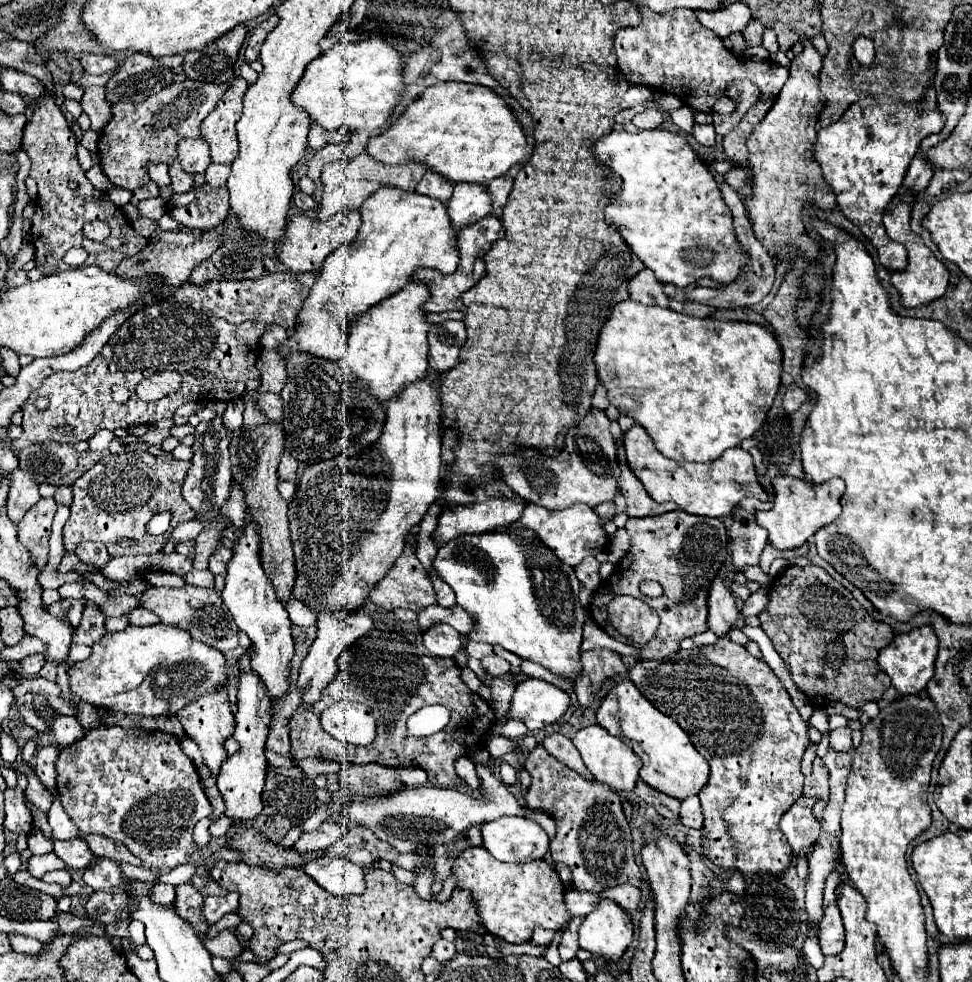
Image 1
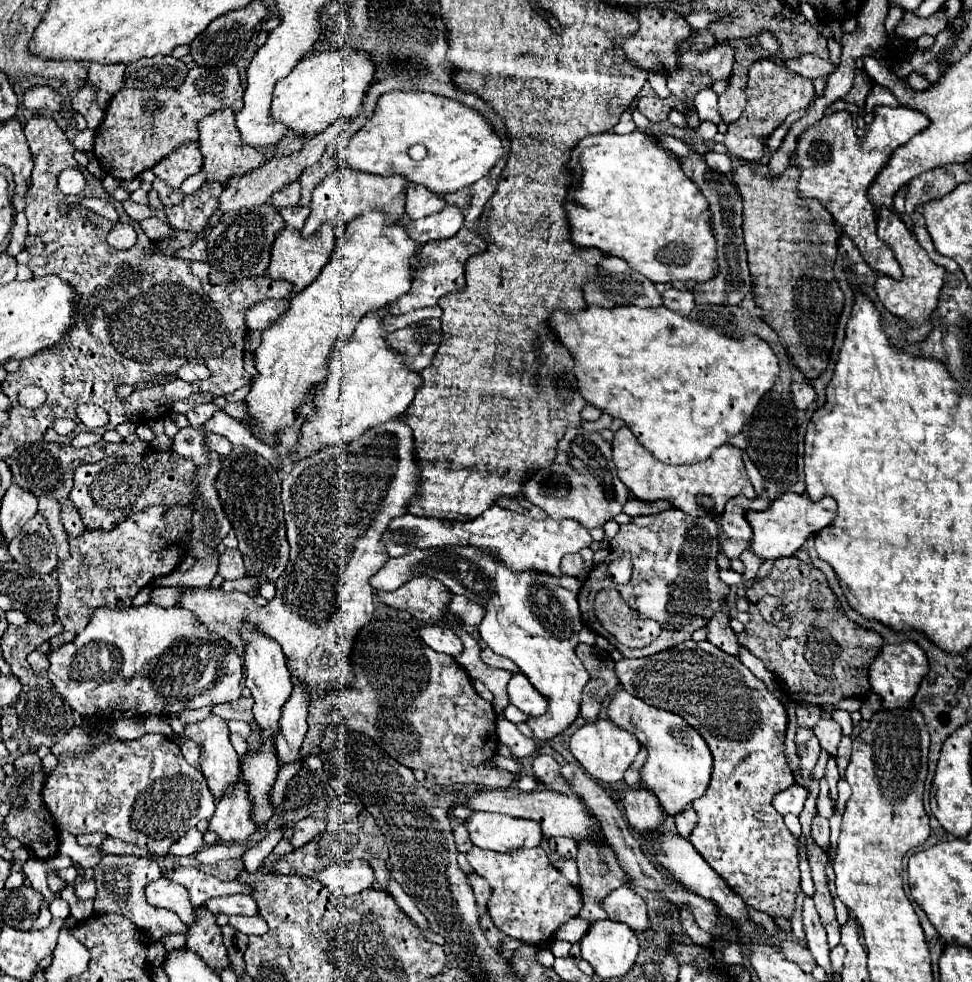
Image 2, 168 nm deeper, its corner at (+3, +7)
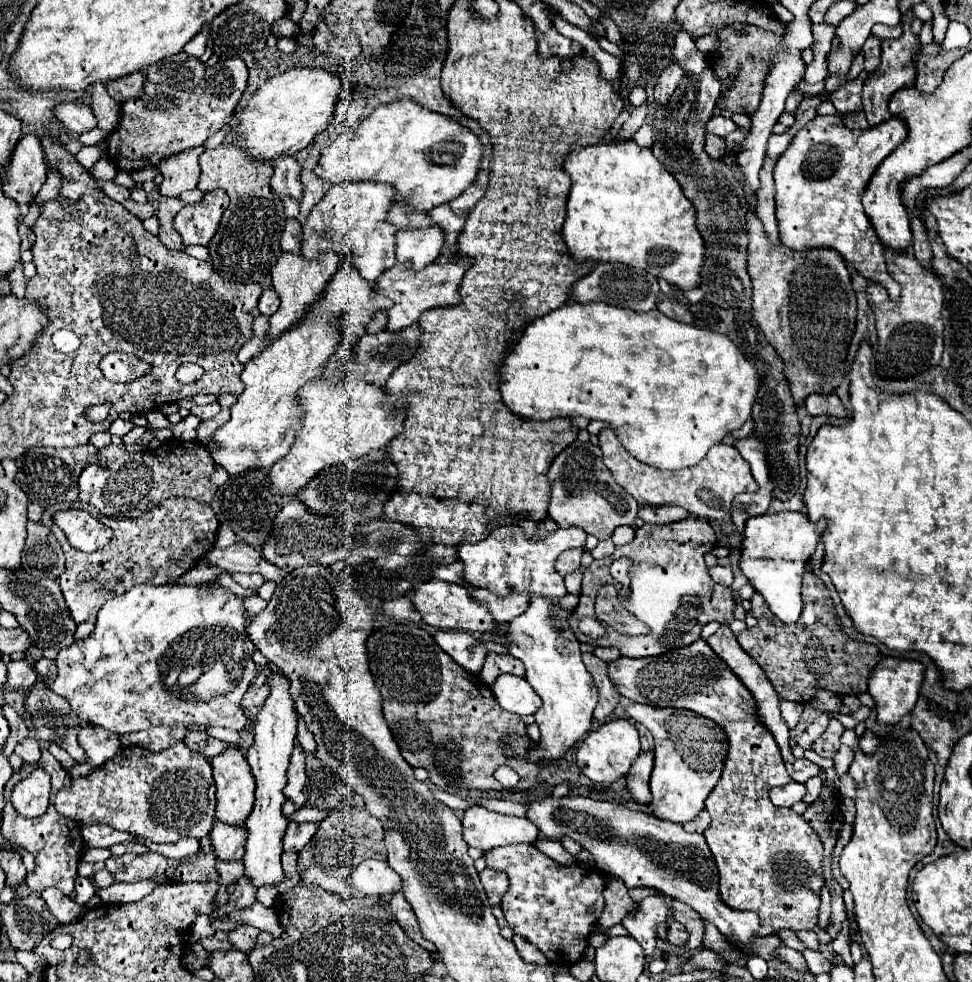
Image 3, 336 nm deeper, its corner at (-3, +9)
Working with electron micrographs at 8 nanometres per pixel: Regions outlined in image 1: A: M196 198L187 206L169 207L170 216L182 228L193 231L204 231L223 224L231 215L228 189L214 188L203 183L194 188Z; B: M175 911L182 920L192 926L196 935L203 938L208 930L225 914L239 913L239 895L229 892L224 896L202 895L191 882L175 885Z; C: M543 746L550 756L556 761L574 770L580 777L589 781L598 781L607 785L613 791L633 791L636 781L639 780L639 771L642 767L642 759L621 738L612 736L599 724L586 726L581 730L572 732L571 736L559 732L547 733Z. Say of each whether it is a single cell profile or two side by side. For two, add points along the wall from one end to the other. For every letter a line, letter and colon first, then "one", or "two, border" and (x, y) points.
A: one
B: two, border (206, 896), (201, 914), (210, 927)
C: two, border (571, 736), (570, 739), (580, 754), (583, 764), (595, 780)

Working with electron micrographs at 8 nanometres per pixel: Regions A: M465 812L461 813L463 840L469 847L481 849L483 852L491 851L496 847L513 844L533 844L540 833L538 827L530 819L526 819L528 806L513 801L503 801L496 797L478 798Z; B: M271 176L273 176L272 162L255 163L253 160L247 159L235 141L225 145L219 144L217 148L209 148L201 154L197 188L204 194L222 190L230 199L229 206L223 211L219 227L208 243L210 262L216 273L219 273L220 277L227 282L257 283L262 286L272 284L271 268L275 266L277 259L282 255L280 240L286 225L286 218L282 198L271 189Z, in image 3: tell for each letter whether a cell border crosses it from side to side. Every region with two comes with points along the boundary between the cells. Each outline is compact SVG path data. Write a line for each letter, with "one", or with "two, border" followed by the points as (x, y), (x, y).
A: two, border (473, 802), (498, 812), (525, 817)
B: one

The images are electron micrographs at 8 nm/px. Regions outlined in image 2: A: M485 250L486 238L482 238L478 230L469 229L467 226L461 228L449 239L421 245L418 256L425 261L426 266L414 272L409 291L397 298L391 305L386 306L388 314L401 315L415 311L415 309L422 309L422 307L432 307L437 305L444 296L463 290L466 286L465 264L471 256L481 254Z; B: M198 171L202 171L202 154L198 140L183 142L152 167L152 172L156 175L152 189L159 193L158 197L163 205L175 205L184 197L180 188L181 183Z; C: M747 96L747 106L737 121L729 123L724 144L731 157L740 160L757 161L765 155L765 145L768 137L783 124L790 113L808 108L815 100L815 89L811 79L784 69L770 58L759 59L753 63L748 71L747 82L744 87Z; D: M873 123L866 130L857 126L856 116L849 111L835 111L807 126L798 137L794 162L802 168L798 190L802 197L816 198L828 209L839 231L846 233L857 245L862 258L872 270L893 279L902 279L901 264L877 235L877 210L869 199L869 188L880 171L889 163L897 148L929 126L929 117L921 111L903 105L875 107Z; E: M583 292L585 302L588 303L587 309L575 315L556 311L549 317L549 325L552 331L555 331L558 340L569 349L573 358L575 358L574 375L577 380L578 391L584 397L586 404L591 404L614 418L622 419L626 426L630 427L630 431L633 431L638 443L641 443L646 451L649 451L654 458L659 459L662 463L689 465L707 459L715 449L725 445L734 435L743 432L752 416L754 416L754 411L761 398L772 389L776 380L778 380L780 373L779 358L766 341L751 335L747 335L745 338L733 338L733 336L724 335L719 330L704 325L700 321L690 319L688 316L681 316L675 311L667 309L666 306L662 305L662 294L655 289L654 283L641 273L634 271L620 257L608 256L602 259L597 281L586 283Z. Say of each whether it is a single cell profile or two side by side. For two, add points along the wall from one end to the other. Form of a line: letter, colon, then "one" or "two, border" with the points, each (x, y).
A: one
B: two, border (156, 177), (159, 176), (171, 186), (179, 188)
C: one
D: one
E: two, border (661, 304), (644, 307), (637, 304), (610, 307), (598, 304), (588, 306)

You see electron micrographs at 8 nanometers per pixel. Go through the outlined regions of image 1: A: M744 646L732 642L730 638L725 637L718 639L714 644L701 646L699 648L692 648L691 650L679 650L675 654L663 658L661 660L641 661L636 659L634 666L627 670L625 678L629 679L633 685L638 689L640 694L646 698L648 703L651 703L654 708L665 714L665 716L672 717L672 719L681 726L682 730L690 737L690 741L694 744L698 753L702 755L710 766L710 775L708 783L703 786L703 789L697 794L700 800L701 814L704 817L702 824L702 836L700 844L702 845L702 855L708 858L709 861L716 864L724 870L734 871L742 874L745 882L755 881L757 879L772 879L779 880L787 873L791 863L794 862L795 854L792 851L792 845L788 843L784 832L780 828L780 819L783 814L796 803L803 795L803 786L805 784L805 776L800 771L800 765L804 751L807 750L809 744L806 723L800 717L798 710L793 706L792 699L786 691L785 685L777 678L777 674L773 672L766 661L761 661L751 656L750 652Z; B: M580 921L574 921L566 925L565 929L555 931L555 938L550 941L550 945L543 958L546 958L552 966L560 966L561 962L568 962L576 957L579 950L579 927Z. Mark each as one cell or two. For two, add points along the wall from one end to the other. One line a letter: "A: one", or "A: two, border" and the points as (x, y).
A: one
B: two, border (563, 929), (557, 943), (558, 955), (562, 961)

